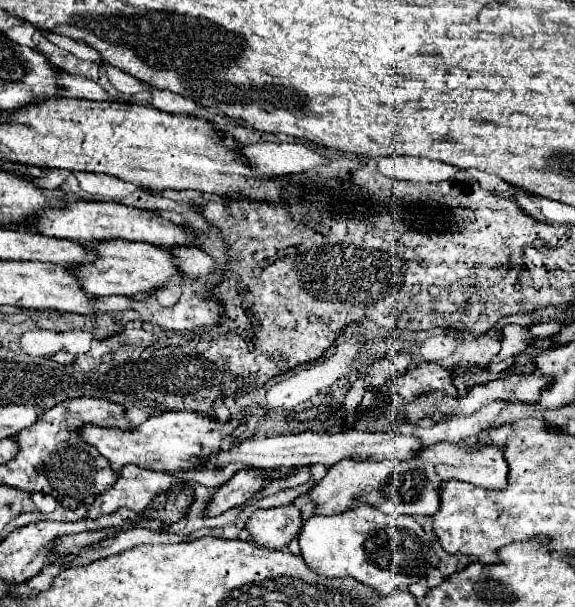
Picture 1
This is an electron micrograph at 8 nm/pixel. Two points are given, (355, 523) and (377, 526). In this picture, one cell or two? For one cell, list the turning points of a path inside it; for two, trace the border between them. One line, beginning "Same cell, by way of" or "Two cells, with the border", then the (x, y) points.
Same cell, by way of (366, 526)

